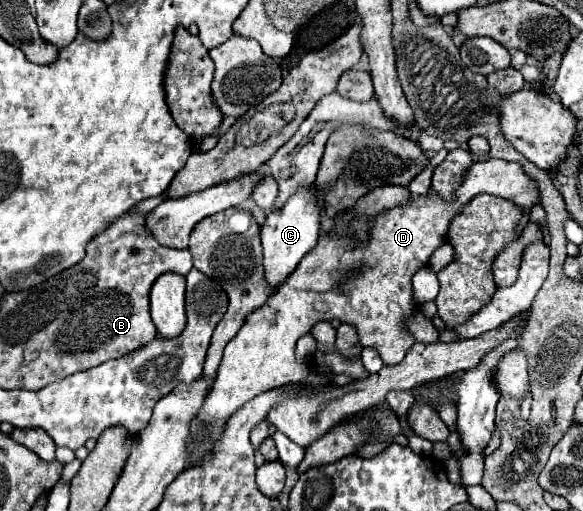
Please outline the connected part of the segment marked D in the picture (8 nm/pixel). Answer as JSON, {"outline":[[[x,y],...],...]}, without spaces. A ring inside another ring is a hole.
{"outline":[[[485,159],[475,161],[469,167],[455,201],[445,203],[431,191],[427,197],[415,197],[407,207],[381,213],[375,219],[375,227],[371,227],[371,241],[367,245],[357,245],[349,237],[321,235],[315,249],[303,257],[297,269],[283,285],[279,285],[263,307],[245,317],[243,329],[239,329],[239,333],[227,343],[215,383],[191,427],[193,437],[199,437],[199,441],[193,443],[191,439],[189,465],[197,463],[211,449],[213,439],[219,437],[231,413],[243,407],[249,399],[267,389],[301,383],[307,377],[307,365],[295,361],[295,343],[319,321],[339,319],[355,325],[363,347],[375,347],[383,365],[397,365],[415,343],[403,329],[403,321],[417,309],[417,305],[411,303],[411,273],[427,265],[431,253],[445,243],[449,221],[455,217],[457,209],[477,193],[509,199],[527,209],[527,213],[531,213],[539,203],[539,185],[521,165],[515,161]],[[197,423],[205,423],[205,429]]]}

